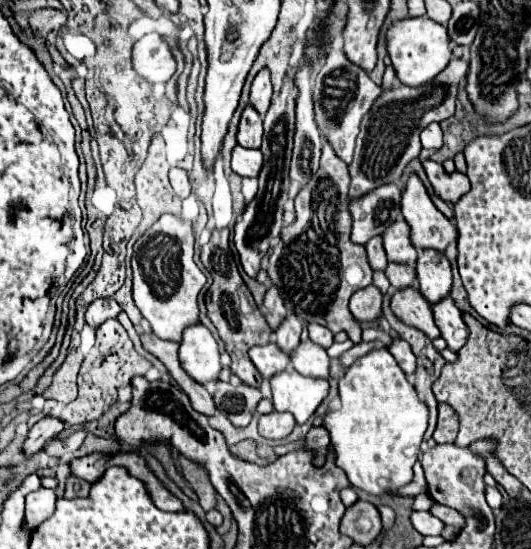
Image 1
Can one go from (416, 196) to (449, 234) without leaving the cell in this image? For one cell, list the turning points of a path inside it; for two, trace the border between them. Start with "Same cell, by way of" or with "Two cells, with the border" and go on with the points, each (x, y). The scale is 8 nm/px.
Same cell, by way of (435, 215)

